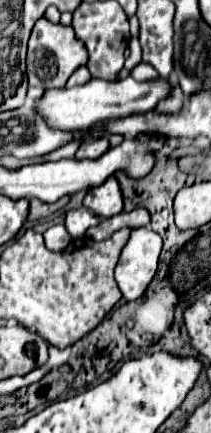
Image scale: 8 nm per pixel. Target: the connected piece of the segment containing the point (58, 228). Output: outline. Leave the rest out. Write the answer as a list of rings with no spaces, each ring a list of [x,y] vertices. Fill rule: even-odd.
[[[53,225],[53,227],[49,227],[49,229],[43,233],[43,237],[45,237],[47,249],[51,249],[51,251],[63,251],[63,249],[71,243],[71,235],[63,229],[63,225]]]

